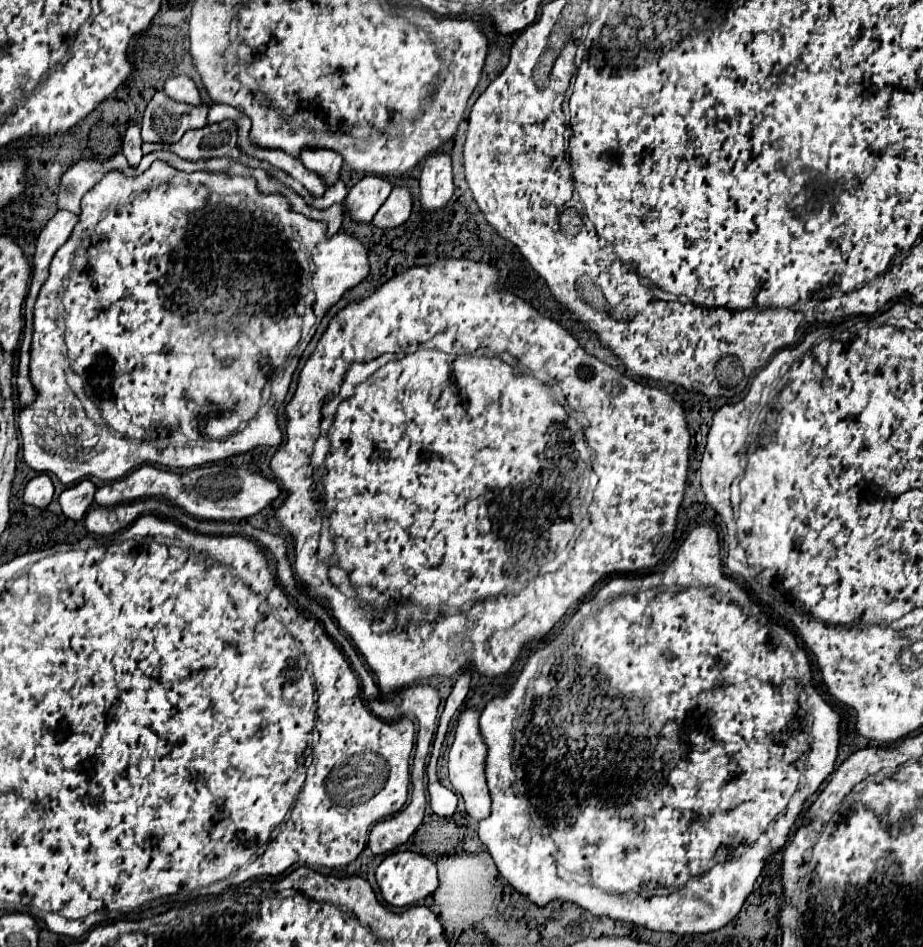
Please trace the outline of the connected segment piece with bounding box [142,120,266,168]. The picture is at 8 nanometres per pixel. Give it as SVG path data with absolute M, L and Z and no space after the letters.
M222 120L198 130L188 130L176 144L142 144L144 154L154 150L170 150L184 160L230 156L236 158L236 162L244 162L248 166L266 166L266 162L260 162L238 148L238 126L232 120Z

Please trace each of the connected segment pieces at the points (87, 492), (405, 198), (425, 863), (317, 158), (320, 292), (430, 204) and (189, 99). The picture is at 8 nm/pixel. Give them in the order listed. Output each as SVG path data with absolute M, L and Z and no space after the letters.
M82 480L74 486L68 486L60 494L62 514L70 520L82 520L94 502L94 492L96 492L96 486L90 480Z
M396 186L382 208L376 212L372 224L378 228L394 228L408 220L412 212L412 194L408 186Z
M396 852L390 854L382 860L382 864L376 868L376 882L380 888L382 898L390 906L410 906L416 902L422 902L428 894L432 894L438 888L438 878L436 878L436 866L430 858L416 854L416 852Z
M304 146L300 150L300 160L302 160L302 164L306 168L318 172L326 180L326 184L332 184L332 182L338 180L342 158L334 150L328 150L328 148L308 148L308 146Z
M324 228L324 246L320 248L322 248L320 254L312 256L312 260L316 262L316 278L312 278L312 288L316 294L314 314L318 314L318 318L322 318L344 296L346 290L358 286L370 274L368 252L356 236L350 236L346 232L336 232L334 236L326 236L326 228Z
M432 154L426 158L420 176L420 202L426 210L442 208L454 192L452 162L448 154Z
M174 76L174 78L170 78L164 84L164 92L170 98L178 100L178 102L186 102L186 104L192 104L192 106L200 106L202 104L198 86L188 76Z

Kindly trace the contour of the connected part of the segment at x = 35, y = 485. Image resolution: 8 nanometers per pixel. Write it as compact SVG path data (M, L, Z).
M38 474L36 478L32 478L26 488L24 488L24 504L30 504L38 510L44 510L50 502L52 502L52 494L54 494L54 486L50 476L46 474Z

